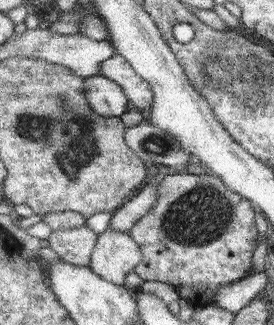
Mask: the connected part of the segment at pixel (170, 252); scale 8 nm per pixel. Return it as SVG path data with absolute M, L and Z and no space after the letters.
M167 171L159 177L159 199L145 217L135 223L129 232L143 252L141 263L135 272L147 281L161 281L173 285L179 295L195 308L213 305L223 285L231 285L253 274L253 253L257 249L257 225L254 203L227 187L221 177L191 175Z

